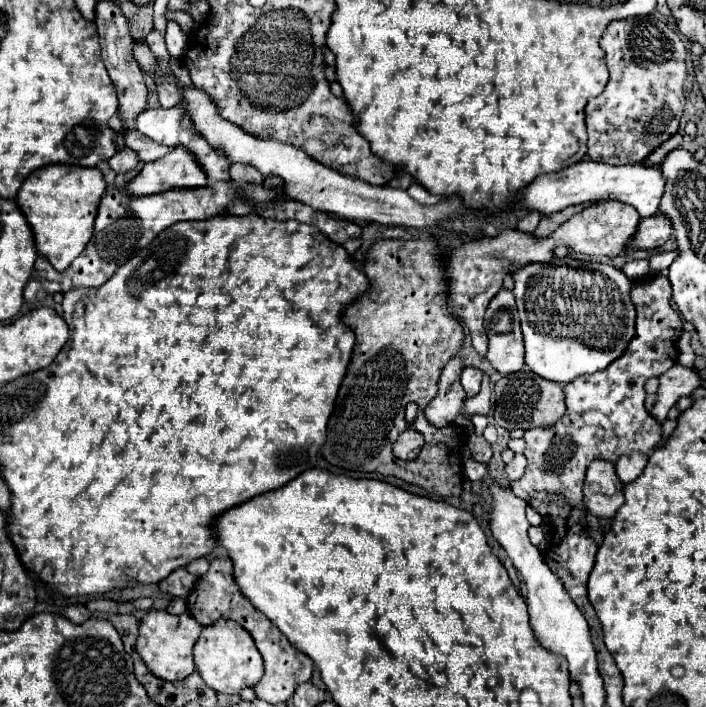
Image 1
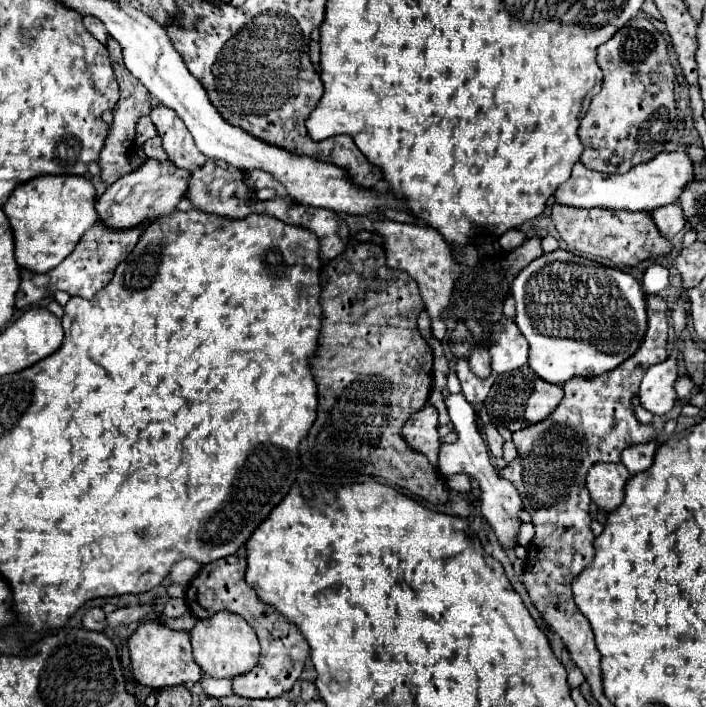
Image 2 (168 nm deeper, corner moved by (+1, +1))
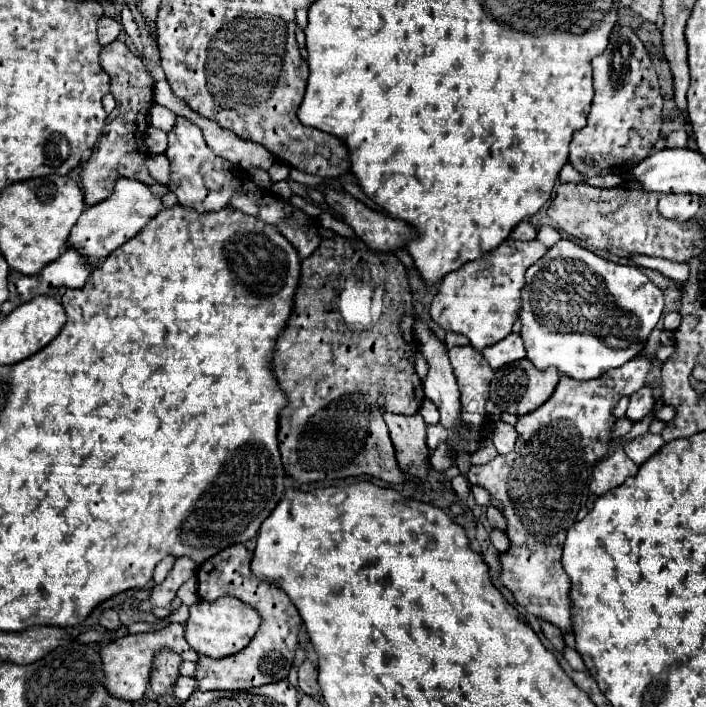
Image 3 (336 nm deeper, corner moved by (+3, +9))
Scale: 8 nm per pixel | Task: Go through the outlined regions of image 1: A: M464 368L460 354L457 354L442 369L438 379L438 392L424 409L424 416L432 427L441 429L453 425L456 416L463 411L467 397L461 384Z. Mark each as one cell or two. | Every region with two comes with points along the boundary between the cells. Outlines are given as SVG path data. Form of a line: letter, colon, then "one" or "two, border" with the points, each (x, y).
A: one

